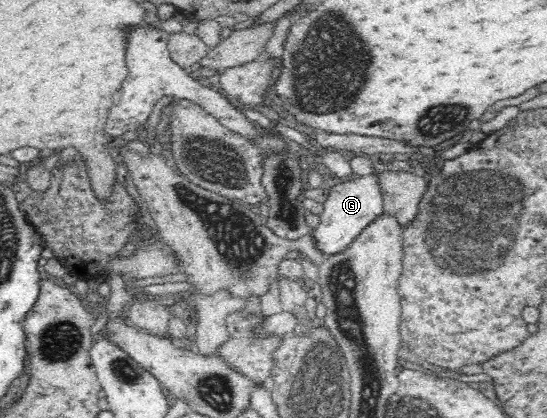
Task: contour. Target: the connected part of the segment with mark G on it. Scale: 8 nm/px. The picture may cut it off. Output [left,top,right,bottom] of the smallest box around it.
[311,155,383,257]

